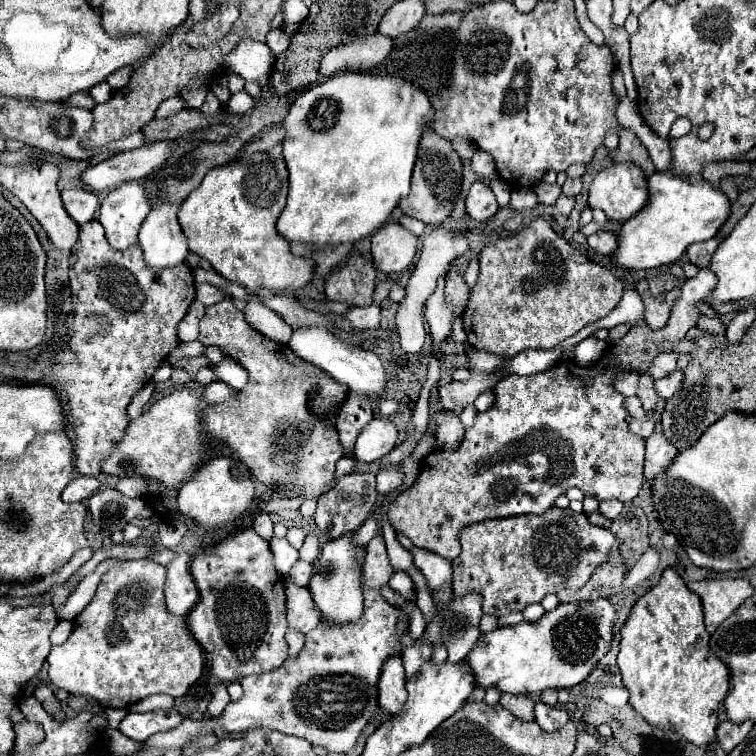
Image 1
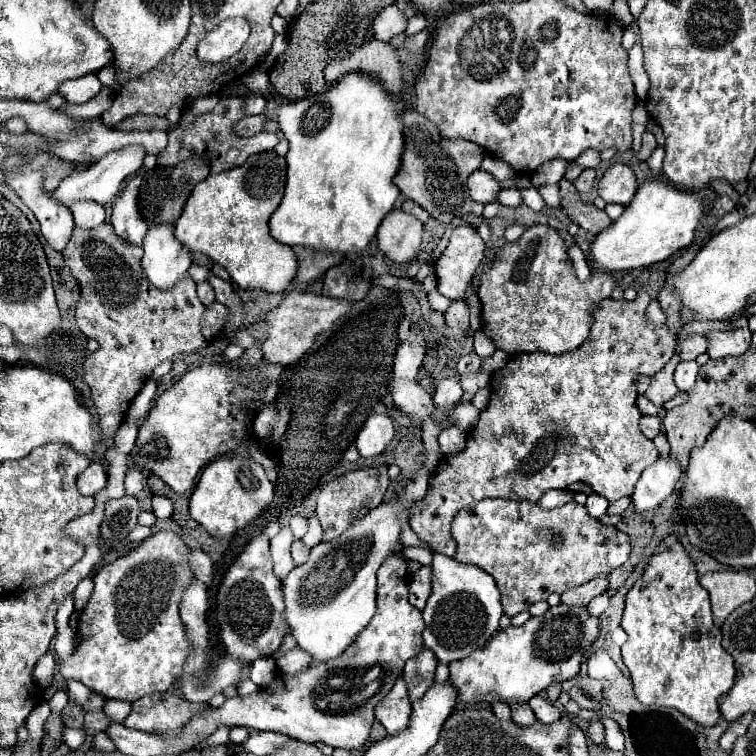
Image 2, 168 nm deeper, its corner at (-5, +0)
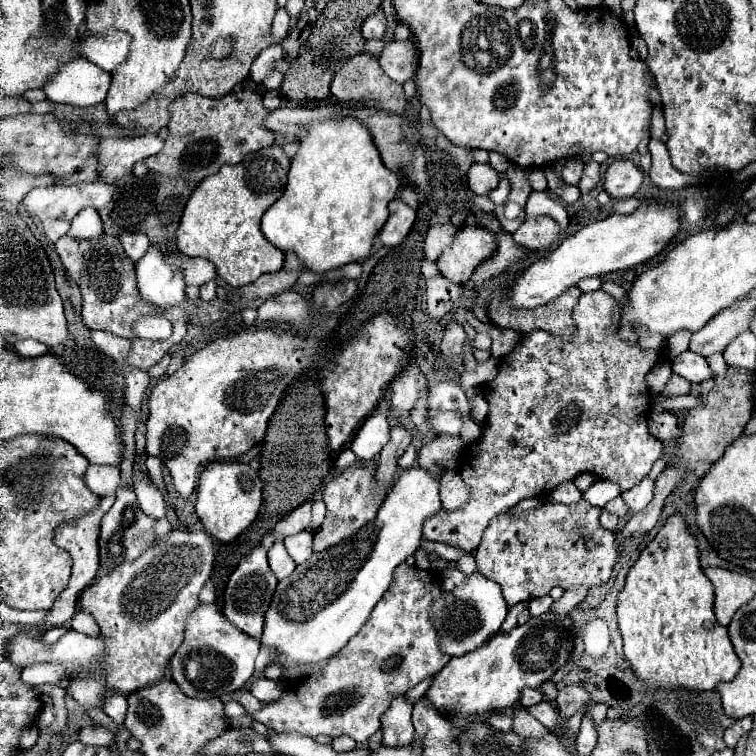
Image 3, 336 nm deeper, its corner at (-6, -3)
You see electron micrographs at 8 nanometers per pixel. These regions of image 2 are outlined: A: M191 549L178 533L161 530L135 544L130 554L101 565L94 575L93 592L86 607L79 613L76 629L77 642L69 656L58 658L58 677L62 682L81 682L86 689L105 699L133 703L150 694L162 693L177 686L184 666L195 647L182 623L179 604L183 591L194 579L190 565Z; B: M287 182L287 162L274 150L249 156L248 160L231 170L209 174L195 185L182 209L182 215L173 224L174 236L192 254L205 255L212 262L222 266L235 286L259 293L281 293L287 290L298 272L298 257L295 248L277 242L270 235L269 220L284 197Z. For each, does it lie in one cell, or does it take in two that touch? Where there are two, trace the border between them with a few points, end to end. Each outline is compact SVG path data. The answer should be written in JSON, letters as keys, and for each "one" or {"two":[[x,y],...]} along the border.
{"A":"one","B":"one"}

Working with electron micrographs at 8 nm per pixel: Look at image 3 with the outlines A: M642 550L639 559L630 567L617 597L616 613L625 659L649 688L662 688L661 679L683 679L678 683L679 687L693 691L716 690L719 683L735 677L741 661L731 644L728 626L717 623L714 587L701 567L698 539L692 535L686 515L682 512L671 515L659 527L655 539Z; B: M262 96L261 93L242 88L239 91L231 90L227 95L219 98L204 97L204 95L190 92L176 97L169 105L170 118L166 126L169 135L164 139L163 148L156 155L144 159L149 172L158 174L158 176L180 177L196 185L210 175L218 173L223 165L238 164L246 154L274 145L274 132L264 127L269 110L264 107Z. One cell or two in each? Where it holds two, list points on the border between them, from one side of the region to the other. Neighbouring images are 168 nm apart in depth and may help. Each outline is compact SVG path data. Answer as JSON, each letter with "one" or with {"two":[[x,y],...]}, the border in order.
{"A":"one","B":"one"}

